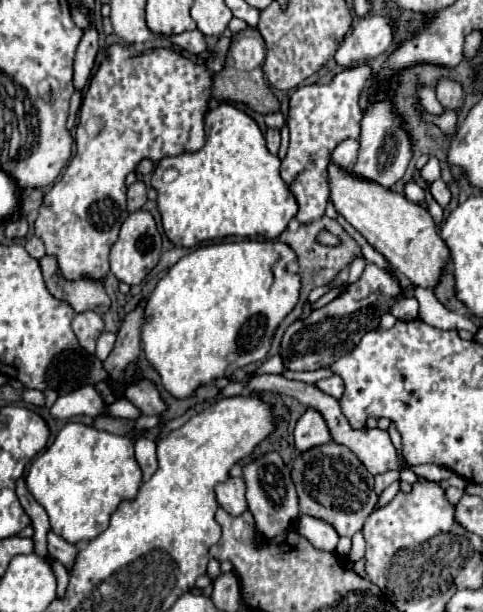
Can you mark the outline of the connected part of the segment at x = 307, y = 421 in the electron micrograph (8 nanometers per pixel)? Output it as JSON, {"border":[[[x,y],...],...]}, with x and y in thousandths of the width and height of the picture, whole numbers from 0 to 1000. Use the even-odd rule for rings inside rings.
{"border":[[[636,667],[611,696],[615,735],[640,735],[644,729],[665,729],[669,722],[681,719],[685,719],[685,706],[677,699],[673,683],[656,670]]]}

